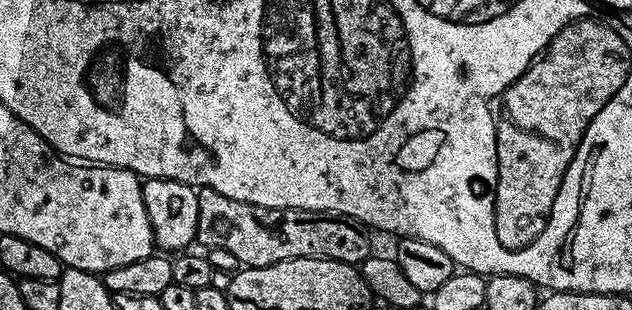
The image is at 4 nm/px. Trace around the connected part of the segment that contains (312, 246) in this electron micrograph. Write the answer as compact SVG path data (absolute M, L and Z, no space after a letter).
M209 187L199 188L196 192L198 197L198 229L196 237L201 248L211 249L221 247L226 253L234 253L238 261L244 267L269 267L278 261L287 259L307 259L310 253L319 253L326 259L337 259L343 263L359 265L367 261L374 254L372 247L373 232L358 220L348 215L325 214L323 217L310 217L309 212L289 210L273 227L267 227L259 219L257 212L250 203L239 203L233 199L225 199L223 195L217 195L214 189Z

